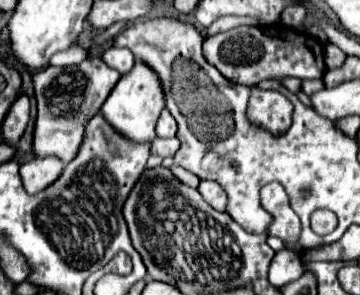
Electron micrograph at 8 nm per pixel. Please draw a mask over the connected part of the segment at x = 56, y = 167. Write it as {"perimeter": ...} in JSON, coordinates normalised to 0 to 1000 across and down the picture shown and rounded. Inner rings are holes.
{"perimeter":[[[97,536],[58,563],[58,603],[75,658],[108,658],[108,644],[125,644],[164,603],[175,583],[175,549],[164,536]]]}

